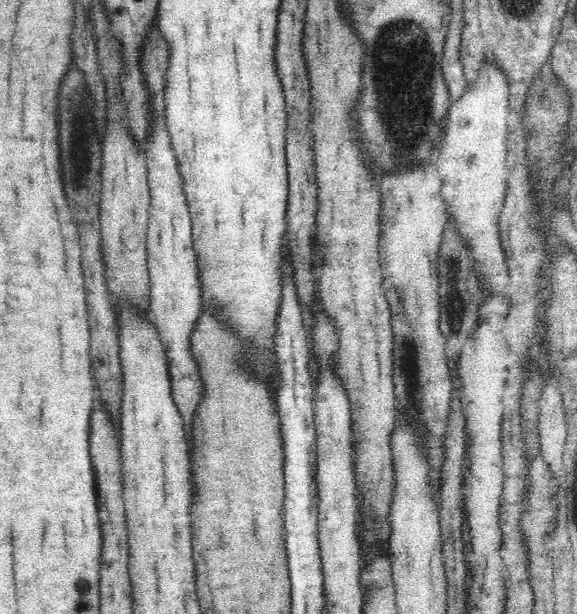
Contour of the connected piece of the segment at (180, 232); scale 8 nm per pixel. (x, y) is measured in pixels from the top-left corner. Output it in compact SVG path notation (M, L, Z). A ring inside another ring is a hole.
M157 24L150 25L148 39L142 45L142 80L154 98L154 117L152 133L146 143L144 156L147 163L147 180L150 188L151 203L147 229L147 264L150 274L150 313L156 327L158 340L164 346L170 376L172 400L183 419L183 430L187 447L194 437L194 417L203 399L204 382L193 357L191 338L197 329L196 323L202 313L202 298L196 254L193 252L192 222L189 218L188 204L177 161L170 145L164 117L164 76L168 65L169 51Z

